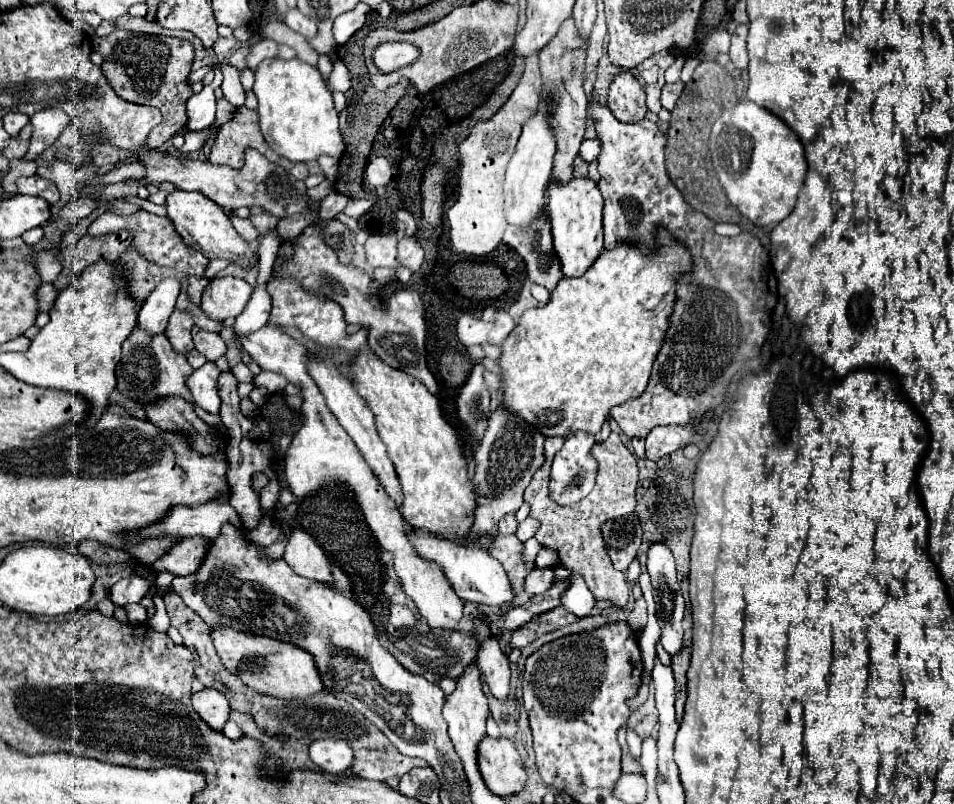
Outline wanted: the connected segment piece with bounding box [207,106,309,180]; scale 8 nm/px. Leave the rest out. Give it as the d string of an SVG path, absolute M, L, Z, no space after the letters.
M243 106L242 108L236 109L233 122L227 122L227 124L221 126L221 130L219 130L219 134L217 134L217 138L215 138L215 144L213 144L211 154L209 154L207 160L209 160L211 164L225 164L225 166L231 166L231 168L241 168L243 162L245 162L245 150L247 150L247 148L255 148L255 150L261 152L267 160L271 160L273 164L277 164L277 166L285 168L287 172L291 172L297 180L305 180L305 178L309 176L309 170L307 170L307 164L305 164L305 162L295 162L295 164L293 164L291 160L287 160L287 158L275 154L275 152L269 148L269 144L265 142L261 130L259 130L259 116L257 116L257 112L247 110L247 108Z

